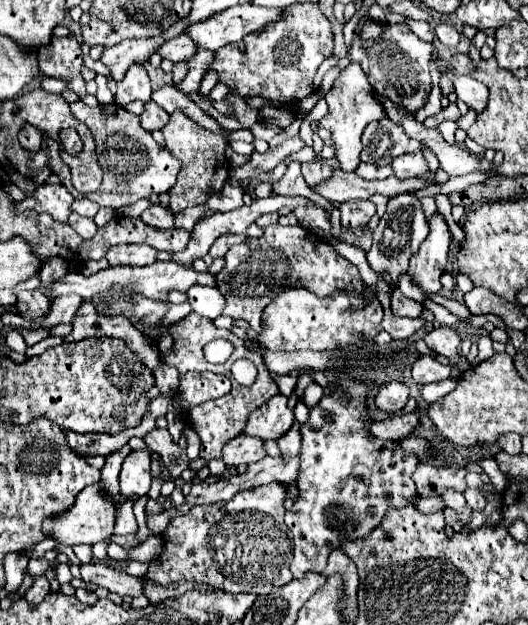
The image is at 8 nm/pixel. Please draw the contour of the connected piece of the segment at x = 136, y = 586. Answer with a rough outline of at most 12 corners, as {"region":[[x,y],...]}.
{"region":[[102,561],[80,563],[80,579],[110,593],[142,595],[138,577]]}

